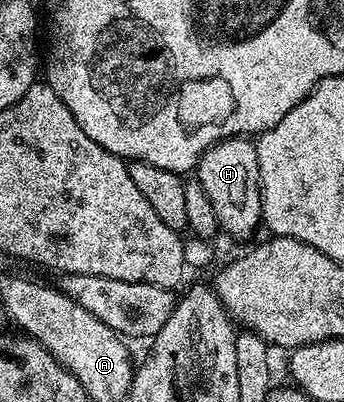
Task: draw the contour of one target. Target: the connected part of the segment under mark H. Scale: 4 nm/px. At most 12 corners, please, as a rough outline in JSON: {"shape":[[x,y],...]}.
{"shape":[[232,136],[195,179],[220,231],[245,240],[261,218],[257,145]]}

